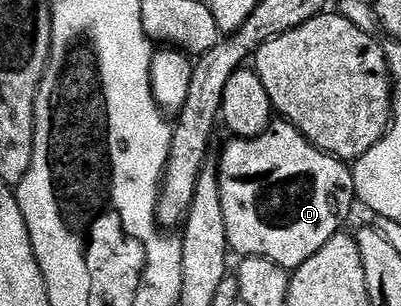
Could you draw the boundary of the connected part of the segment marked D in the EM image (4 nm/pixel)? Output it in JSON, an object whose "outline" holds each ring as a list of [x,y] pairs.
{"outline":[[[276,120],[273,121],[271,127],[264,131],[264,133],[259,134],[257,138],[250,138],[247,140],[232,140],[232,143],[229,144],[228,147],[224,150],[224,155],[221,156],[220,162],[218,161],[218,169],[219,169],[219,179],[220,179],[220,194],[221,194],[221,204],[222,204],[222,215],[225,217],[225,232],[228,237],[228,244],[231,250],[231,253],[236,256],[243,256],[246,258],[269,258],[270,260],[274,260],[274,264],[278,264],[281,268],[286,271],[294,272],[297,270],[303,262],[306,260],[310,260],[310,256],[314,256],[318,251],[321,250],[322,247],[325,246],[327,242],[329,242],[335,234],[341,233],[342,227],[340,226],[344,222],[344,217],[347,216],[348,213],[352,210],[352,202],[354,206],[354,199],[356,198],[356,189],[354,188],[354,180],[352,179],[352,171],[350,169],[349,163],[347,161],[334,158],[331,154],[325,154],[324,151],[319,150],[317,146],[313,146],[311,142],[308,141],[307,138],[304,137],[303,134],[300,133],[299,130],[296,129],[295,126],[292,125],[291,122],[287,120]]]}

